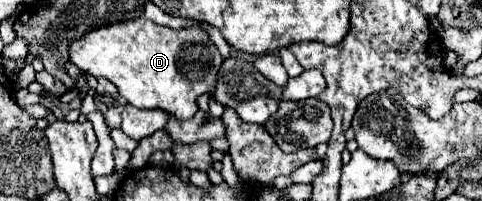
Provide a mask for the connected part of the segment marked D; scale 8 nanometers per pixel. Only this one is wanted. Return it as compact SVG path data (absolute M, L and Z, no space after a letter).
M147 17L89 31L69 47L69 61L93 77L109 79L133 107L161 109L179 121L197 111L197 97L213 91L223 57L203 29L169 29Z

